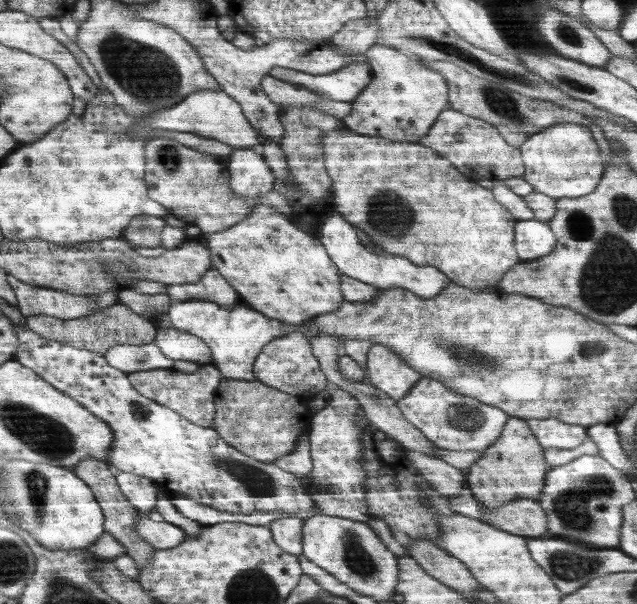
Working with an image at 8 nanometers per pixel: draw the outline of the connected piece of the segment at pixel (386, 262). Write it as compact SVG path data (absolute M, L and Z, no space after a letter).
M332 212L322 220L319 238L325 245L326 252L335 262L336 268L341 274L346 274L356 280L372 284L379 290L390 289L392 287L402 287L410 289L412 293L421 298L434 298L453 282L437 268L432 266L418 266L414 262L403 257L373 254L366 246L360 244L358 234L352 224L342 218L342 215Z

